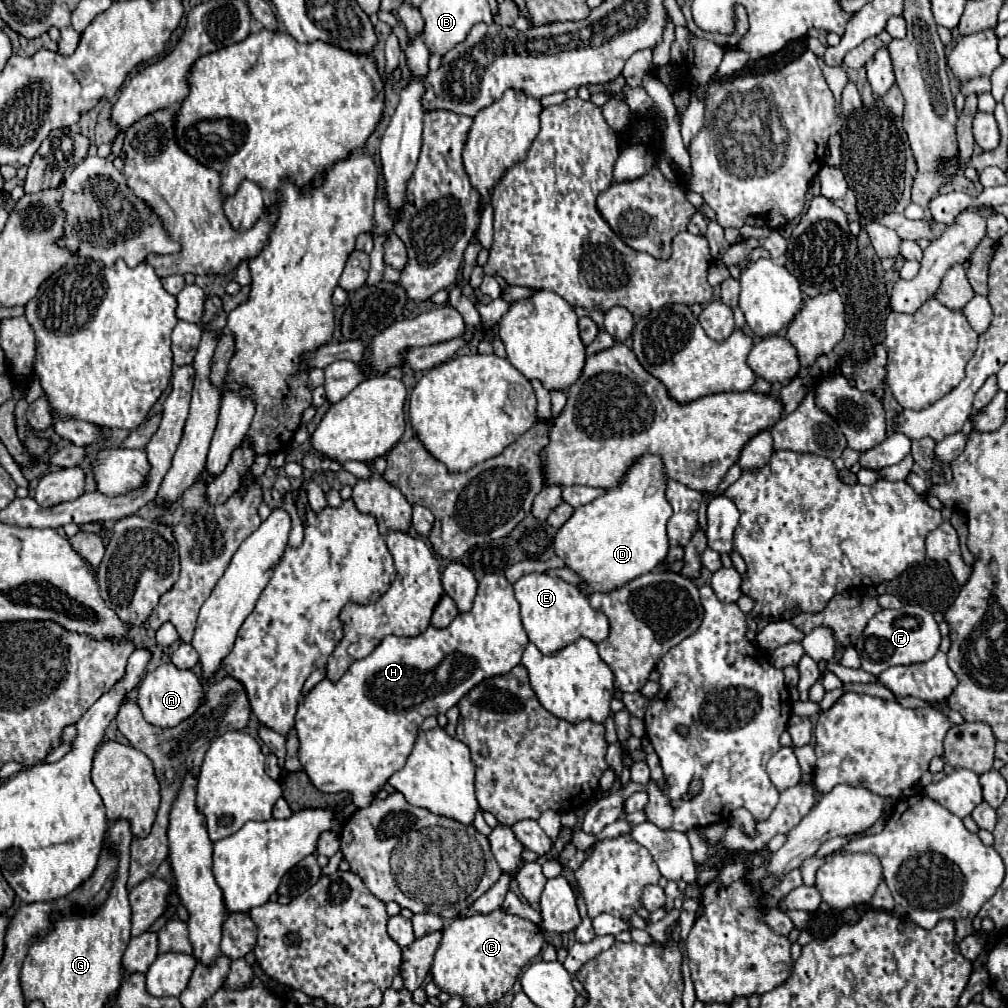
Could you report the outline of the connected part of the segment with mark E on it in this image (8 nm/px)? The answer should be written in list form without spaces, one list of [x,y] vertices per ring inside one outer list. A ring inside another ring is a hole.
[[[528,573],[514,583],[514,593],[522,611],[522,625],[528,639],[546,655],[570,645],[578,637],[586,637],[600,643],[608,637],[608,617],[602,611],[590,607],[588,597],[574,585],[552,577],[548,573]]]

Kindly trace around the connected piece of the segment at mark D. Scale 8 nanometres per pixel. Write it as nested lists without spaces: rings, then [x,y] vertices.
[[[642,455],[638,457],[630,469],[624,473],[618,487],[608,489],[604,495],[596,497],[594,501],[580,505],[574,509],[572,517],[558,529],[554,537],[554,551],[560,559],[564,559],[566,567],[574,569],[582,579],[586,579],[586,585],[582,587],[584,593],[594,591],[610,591],[626,585],[628,581],[650,573],[658,567],[660,561],[666,559],[670,551],[668,543],[668,519],[672,517],[672,507],[666,501],[666,475],[664,475],[664,463],[660,455]]]

